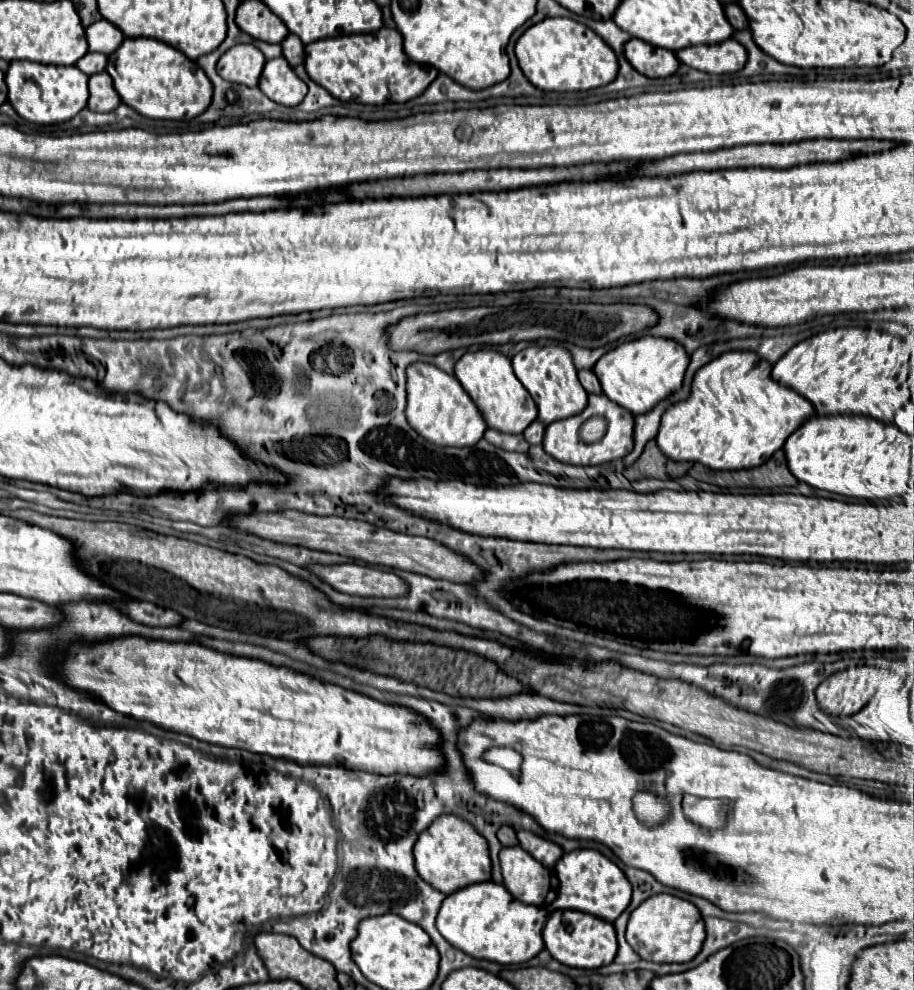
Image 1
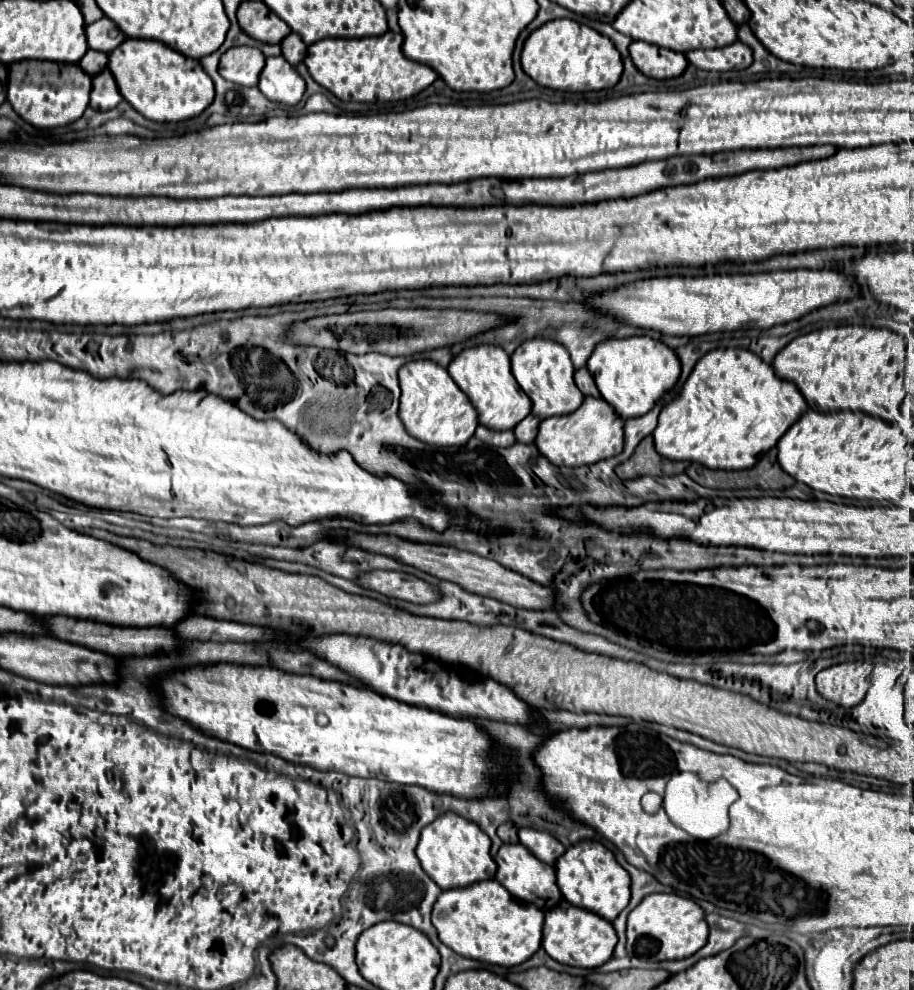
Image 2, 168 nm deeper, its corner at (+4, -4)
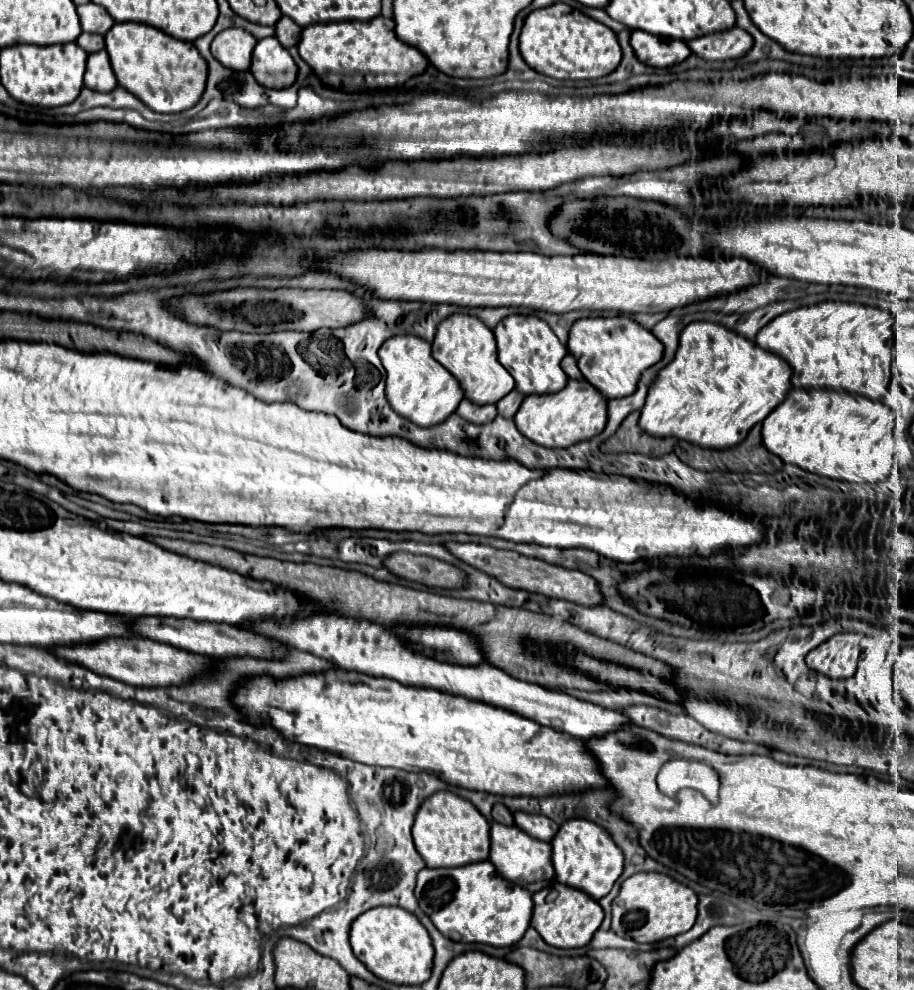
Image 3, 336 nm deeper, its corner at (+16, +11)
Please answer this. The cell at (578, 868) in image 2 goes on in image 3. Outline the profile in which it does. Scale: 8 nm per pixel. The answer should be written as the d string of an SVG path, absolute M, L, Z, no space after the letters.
M572 818L560 826L558 834L552 838L550 844L556 880L586 892L594 900L604 898L622 874L624 856L620 848L612 842L612 838L608 838L608 832L604 832L604 828L594 822L588 822L584 818Z

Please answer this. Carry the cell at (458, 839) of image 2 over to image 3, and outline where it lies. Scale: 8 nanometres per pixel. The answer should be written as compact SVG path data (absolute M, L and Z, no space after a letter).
M436 792L420 804L412 826L412 838L416 850L420 852L428 868L456 868L488 860L490 850L488 820L468 800L452 792Z

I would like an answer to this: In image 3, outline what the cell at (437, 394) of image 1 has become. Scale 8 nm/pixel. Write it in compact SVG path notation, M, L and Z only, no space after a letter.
M394 336L392 340L386 340L380 348L380 360L388 372L386 398L392 410L418 426L428 428L442 424L464 398L458 380L434 360L432 346L418 336Z

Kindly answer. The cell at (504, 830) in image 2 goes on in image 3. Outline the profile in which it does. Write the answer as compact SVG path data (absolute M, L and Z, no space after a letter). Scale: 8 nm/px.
M494 804L492 808L492 818L504 826L512 826L514 824L514 818L512 818L512 812L504 806L504 804Z

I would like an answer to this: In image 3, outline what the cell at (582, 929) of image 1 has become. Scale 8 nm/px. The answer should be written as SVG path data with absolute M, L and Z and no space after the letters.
M560 882L550 884L548 888L536 892L532 896L534 900L534 916L532 916L532 928L542 936L542 940L550 946L556 948L580 948L586 946L594 932L600 928L602 920L604 920L604 912L602 906L592 900L588 894L564 886Z

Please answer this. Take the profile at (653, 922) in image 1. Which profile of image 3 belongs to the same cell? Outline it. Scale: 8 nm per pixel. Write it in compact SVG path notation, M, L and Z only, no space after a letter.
M642 872L622 882L612 902L612 930L634 942L658 942L688 932L696 922L698 898L692 888L666 874Z

